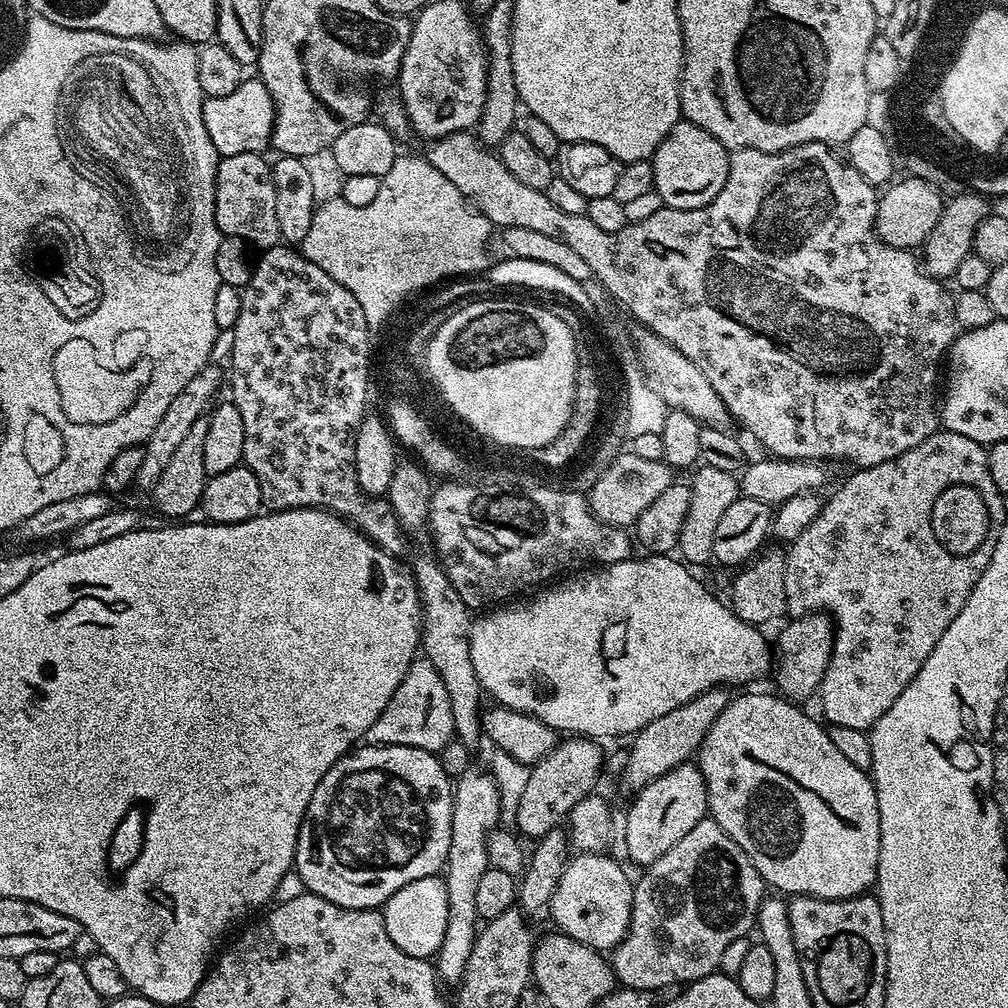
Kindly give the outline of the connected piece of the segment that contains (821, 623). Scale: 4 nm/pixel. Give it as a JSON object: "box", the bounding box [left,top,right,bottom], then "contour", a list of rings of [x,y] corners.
{"box":[774,610,836,702],"contour":[[[821,610],[819,612],[808,612],[804,616],[798,616],[787,621],[789,624],[785,626],[780,632],[780,652],[778,648],[778,656],[784,661],[777,663],[774,668],[774,676],[776,672],[776,684],[779,695],[783,696],[785,700],[793,702],[804,702],[800,700],[808,700],[817,695],[822,678],[828,669],[828,663],[832,657],[834,650],[834,642],[836,641],[836,630],[834,621],[827,612]]]}

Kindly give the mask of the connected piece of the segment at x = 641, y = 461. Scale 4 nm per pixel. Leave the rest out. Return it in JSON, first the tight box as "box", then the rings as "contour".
{"box":[586,450,674,530],"contour":[[[624,450],[614,458],[614,462],[602,473],[598,482],[594,482],[592,491],[587,493],[586,499],[592,513],[601,522],[628,530],[635,525],[642,510],[646,510],[646,506],[650,506],[650,502],[654,502],[654,498],[658,498],[658,494],[666,491],[672,483],[674,470],[663,460],[638,458],[638,454]]]}

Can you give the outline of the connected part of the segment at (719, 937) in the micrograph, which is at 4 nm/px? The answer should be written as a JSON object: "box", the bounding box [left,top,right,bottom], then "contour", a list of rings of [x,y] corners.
{"box":[610,818,766,990],"contour":[[[706,818],[698,822],[690,834],[685,834],[677,844],[670,846],[658,862],[647,865],[643,872],[644,877],[634,884],[632,925],[624,941],[610,956],[612,972],[623,987],[659,990],[667,984],[693,984],[719,969],[722,954],[734,938],[748,936],[756,928],[756,915],[761,902],[766,899],[764,879],[742,846],[738,846],[738,842],[734,842],[716,820]]]}

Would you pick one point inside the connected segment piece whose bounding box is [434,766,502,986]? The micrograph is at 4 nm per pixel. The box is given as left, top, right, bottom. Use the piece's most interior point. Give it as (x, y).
(476, 811)

